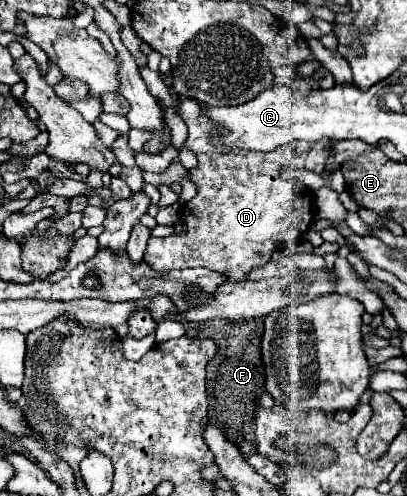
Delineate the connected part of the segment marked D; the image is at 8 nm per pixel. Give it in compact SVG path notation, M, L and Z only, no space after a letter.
M179 98L179 110L181 118L185 120L189 128L187 146L195 152L199 166L189 170L193 182L197 184L197 194L193 200L181 206L181 220L187 230L167 236L167 238L149 238L145 258L143 262L149 264L149 268L157 274L169 274L171 270L179 268L195 268L203 266L209 270L215 270L225 276L229 284L243 282L247 274L271 260L271 254L283 247L283 240L289 238L302 238L310 223L313 222L313 204L311 194L305 194L305 188L295 184L293 180L283 180L281 170L285 170L287 164L303 164L299 158L309 158L307 166L313 166L311 158L321 158L321 166L327 162L327 146L329 142L289 142L277 150L271 152L253 152L253 150L231 150L231 152L217 152L217 148L211 144L211 134L215 132L215 124L205 118L199 110L199 102L193 98Z

